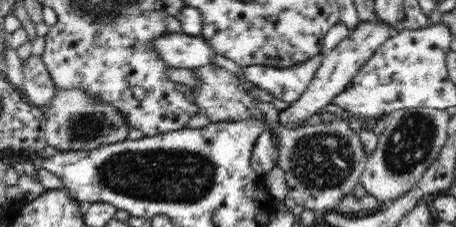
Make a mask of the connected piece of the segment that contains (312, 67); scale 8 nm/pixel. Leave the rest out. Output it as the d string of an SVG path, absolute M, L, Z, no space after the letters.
M316 55L312 59L286 69L276 69L265 65L250 65L243 68L245 78L260 89L268 91L275 99L292 103L306 91L315 71L320 67L324 56Z

